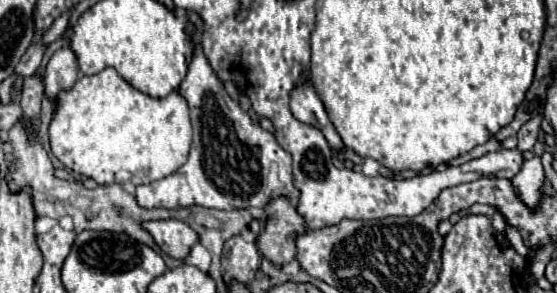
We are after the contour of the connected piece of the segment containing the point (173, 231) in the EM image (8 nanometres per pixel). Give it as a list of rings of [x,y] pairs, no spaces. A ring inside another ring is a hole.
[[[178,219],[166,221],[142,221],[142,227],[152,235],[156,245],[174,259],[184,259],[192,245],[198,243],[198,235]]]

